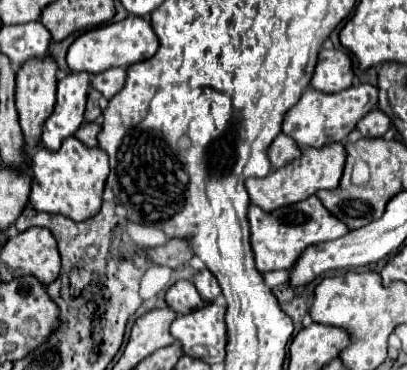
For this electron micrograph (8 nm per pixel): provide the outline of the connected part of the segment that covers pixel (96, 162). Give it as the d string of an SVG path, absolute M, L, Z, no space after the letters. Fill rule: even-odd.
M75 136L65 138L61 150L37 150L31 164L33 172L33 188L29 202L37 212L61 214L71 220L87 220L103 204L103 186L109 174L109 160L107 154L95 146L89 148L79 142Z

